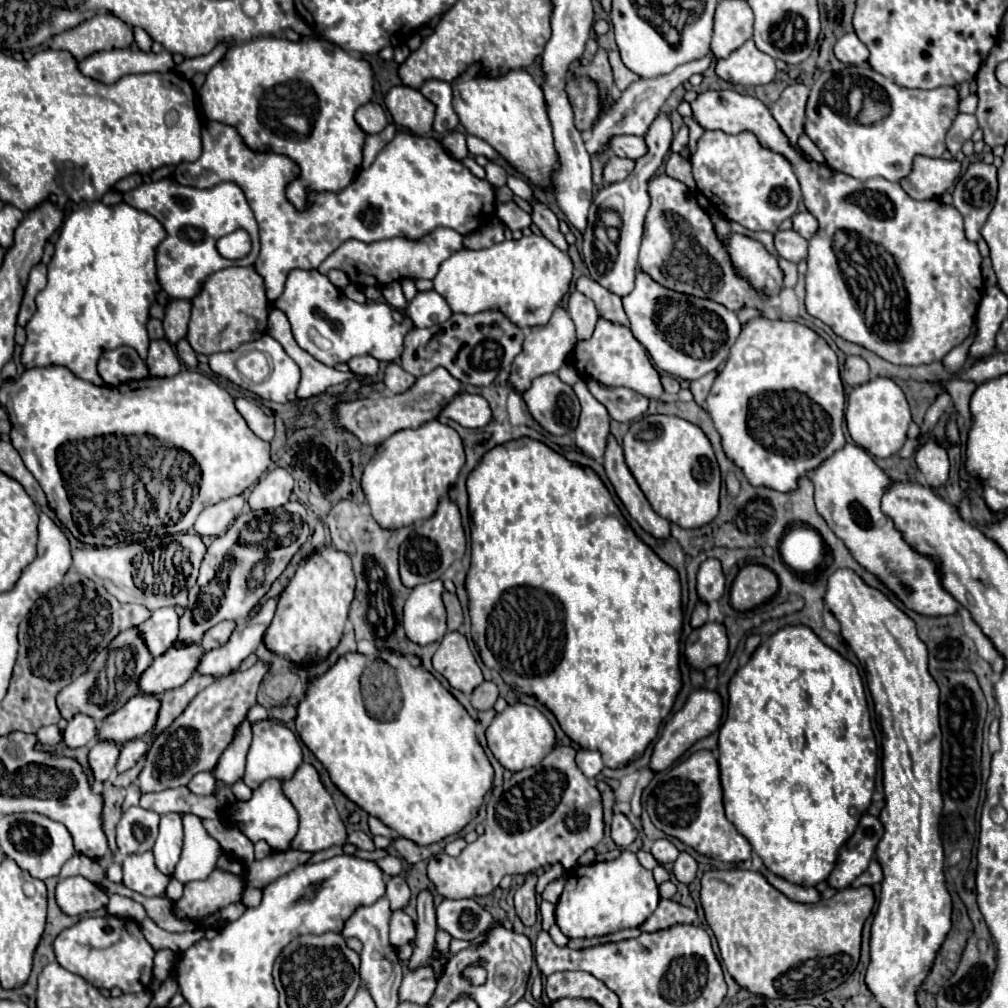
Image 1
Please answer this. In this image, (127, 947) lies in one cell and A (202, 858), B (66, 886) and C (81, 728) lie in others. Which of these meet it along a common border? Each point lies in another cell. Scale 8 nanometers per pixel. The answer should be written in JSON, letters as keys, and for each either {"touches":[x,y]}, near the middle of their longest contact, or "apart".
{"A":"apart","B":{"touches":[89,913]},"C":"apart"}

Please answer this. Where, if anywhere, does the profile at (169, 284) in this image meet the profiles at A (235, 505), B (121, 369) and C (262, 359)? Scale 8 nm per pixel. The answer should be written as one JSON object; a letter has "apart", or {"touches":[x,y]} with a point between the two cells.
{"A":"apart","B":"apart","C":"apart"}

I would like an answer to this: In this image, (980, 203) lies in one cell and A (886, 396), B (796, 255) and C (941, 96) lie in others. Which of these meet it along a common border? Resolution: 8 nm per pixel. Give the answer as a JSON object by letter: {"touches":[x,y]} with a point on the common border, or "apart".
{"A":"apart","B":"apart","C":"apart"}

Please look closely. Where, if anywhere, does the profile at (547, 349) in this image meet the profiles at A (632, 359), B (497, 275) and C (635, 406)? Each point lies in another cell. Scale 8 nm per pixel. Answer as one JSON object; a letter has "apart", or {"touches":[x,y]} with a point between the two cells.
{"A":{"touches":[571,350]},"B":{"touches":[549,318]},"C":"apart"}

